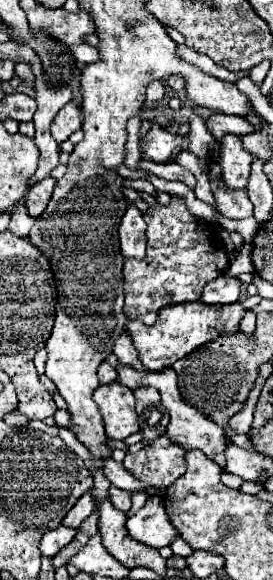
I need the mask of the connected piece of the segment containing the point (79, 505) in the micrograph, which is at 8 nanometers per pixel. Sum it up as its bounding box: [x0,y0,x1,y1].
[62,493,96,529]

